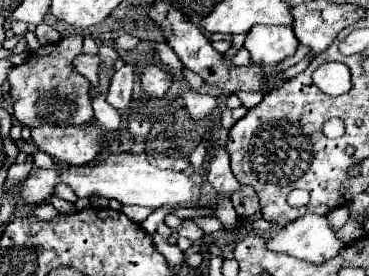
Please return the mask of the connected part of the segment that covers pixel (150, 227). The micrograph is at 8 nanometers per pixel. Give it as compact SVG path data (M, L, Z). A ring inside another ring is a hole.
M163 206L157 209L141 223L141 227L150 235L155 233L157 226L164 222L165 217L173 210L177 210L177 206Z

